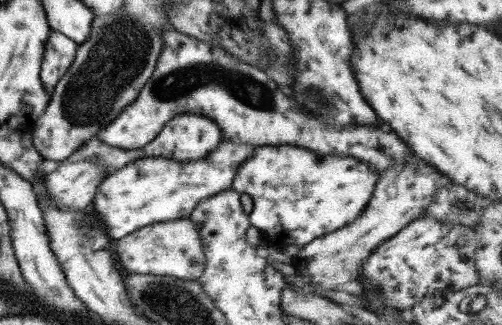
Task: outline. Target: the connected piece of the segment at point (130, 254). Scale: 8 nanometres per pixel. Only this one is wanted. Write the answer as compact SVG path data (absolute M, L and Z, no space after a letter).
M188 218L153 224L154 226L135 230L134 234L128 234L114 242L112 253L116 254L119 268L138 274L164 274L176 280L197 280L205 267L205 256L197 226Z

